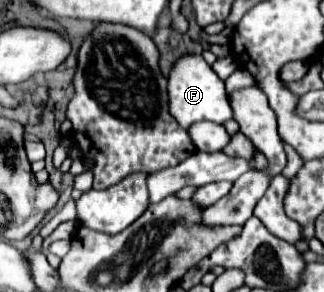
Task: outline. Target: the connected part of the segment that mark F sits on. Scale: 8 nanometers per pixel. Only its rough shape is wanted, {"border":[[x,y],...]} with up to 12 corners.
{"border":[[184,55],[168,77],[170,113],[184,129],[234,117],[224,81]]}

